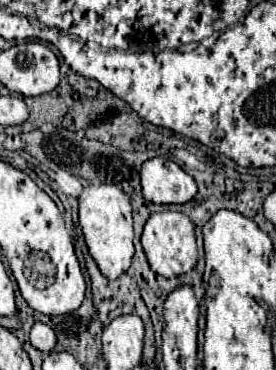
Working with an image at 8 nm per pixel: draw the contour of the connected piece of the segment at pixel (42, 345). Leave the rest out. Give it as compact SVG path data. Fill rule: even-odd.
M36 322L30 330L30 344L36 348L36 350L42 350L42 352L50 352L54 346L56 346L56 334L54 330L44 324L44 322Z

